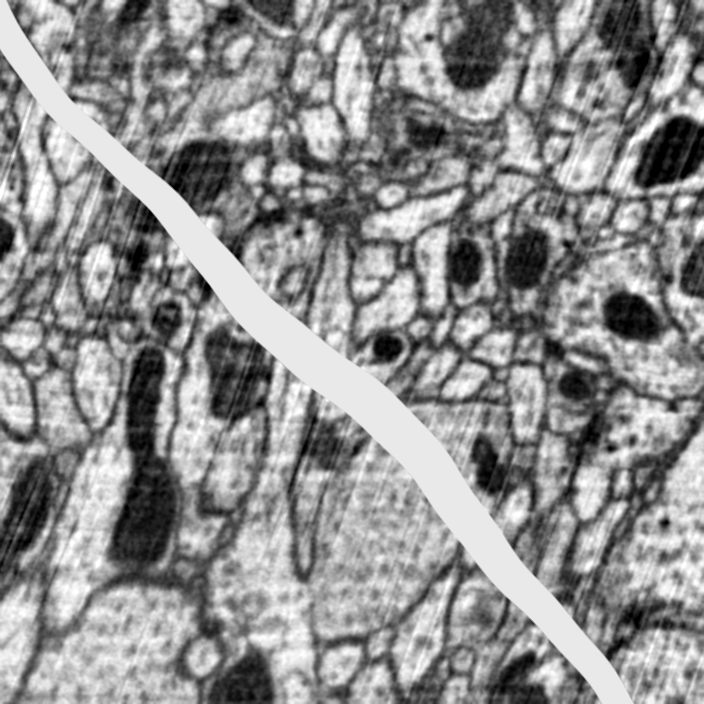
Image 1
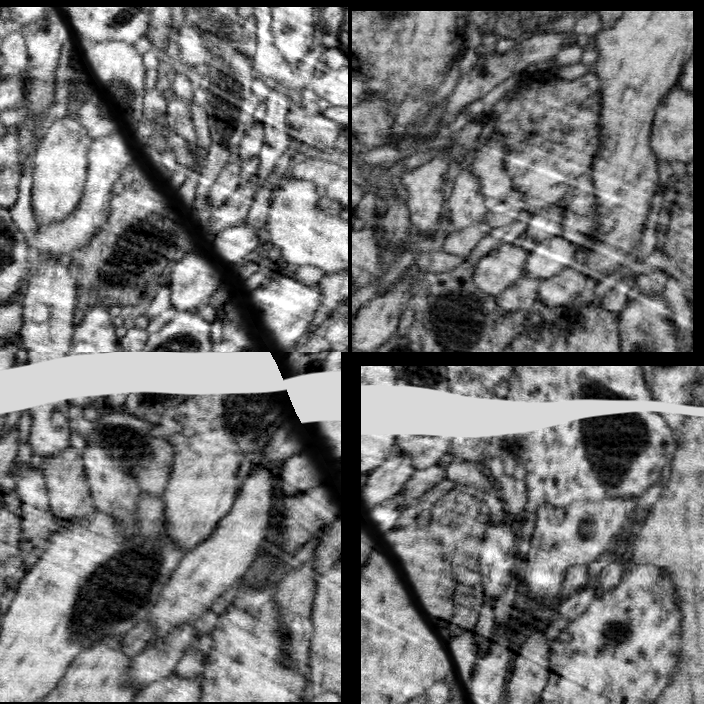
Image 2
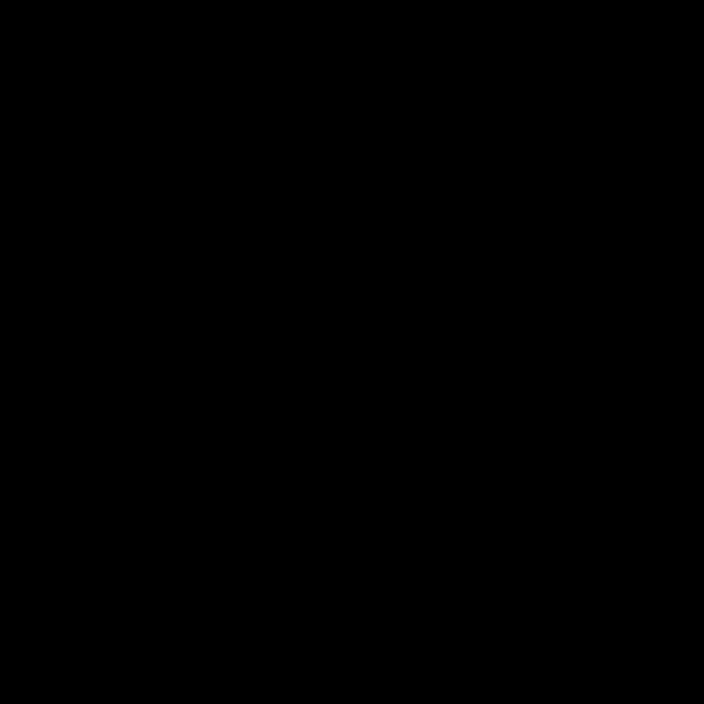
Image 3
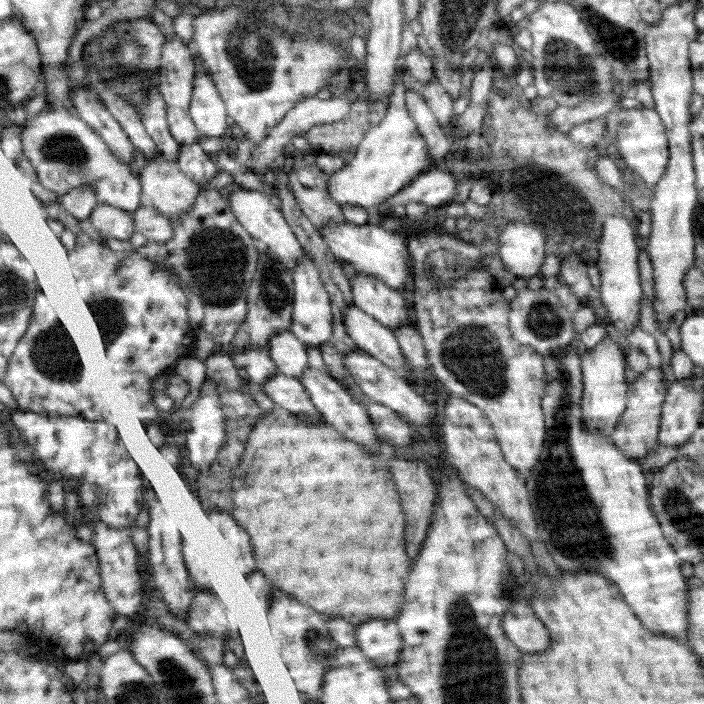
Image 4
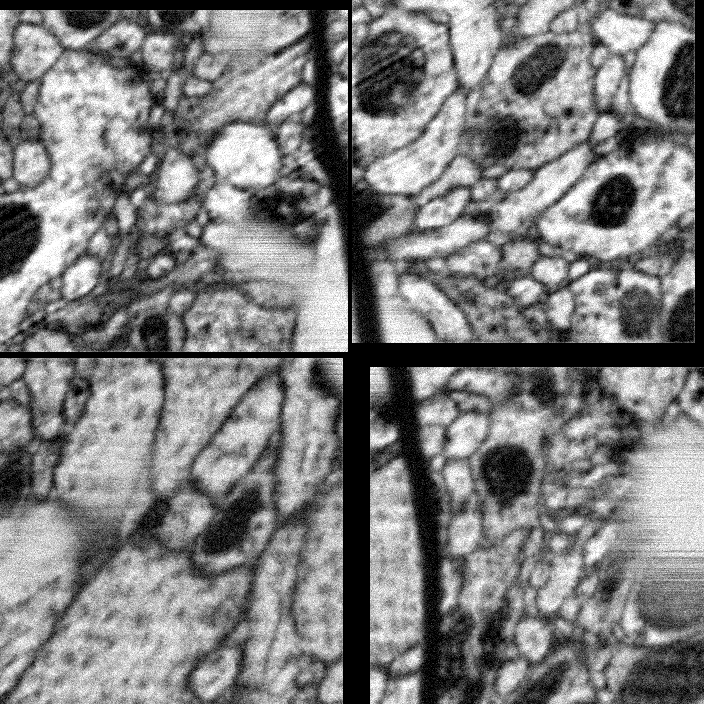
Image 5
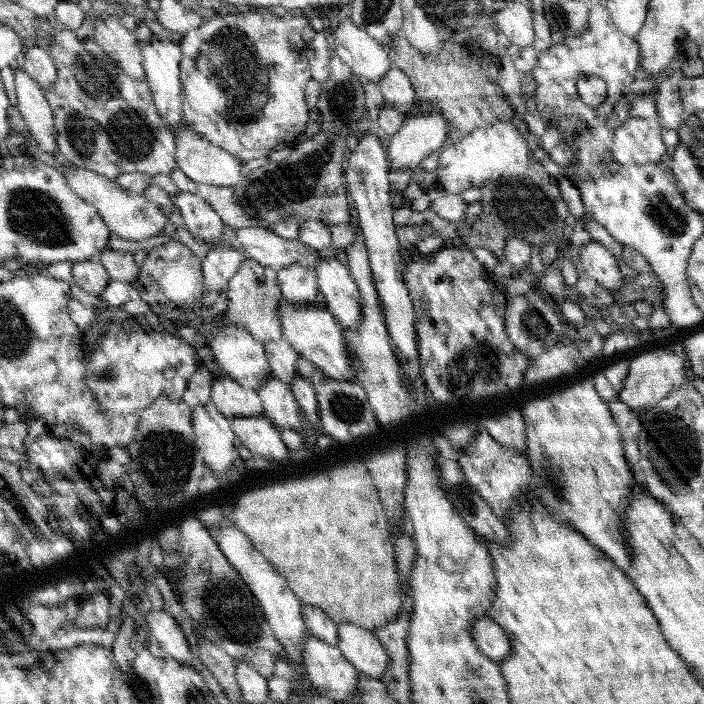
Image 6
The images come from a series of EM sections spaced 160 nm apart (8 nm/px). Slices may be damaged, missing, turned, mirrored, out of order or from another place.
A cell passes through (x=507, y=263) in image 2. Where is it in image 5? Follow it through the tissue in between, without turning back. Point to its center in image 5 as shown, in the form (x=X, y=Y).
(x=506, y=211)

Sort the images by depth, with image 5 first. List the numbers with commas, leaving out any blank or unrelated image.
5, 6, 1, 4, 2

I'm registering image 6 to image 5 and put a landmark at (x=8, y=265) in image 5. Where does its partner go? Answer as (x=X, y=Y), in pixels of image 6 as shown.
(x=661, y=234)

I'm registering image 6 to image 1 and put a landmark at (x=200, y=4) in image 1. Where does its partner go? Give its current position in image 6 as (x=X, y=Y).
(x=511, y=33)

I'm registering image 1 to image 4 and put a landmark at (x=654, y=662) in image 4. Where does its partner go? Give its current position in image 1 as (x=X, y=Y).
(x=48, y=691)

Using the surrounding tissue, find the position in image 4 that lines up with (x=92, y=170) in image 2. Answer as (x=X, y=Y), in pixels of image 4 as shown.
(x=625, y=148)

